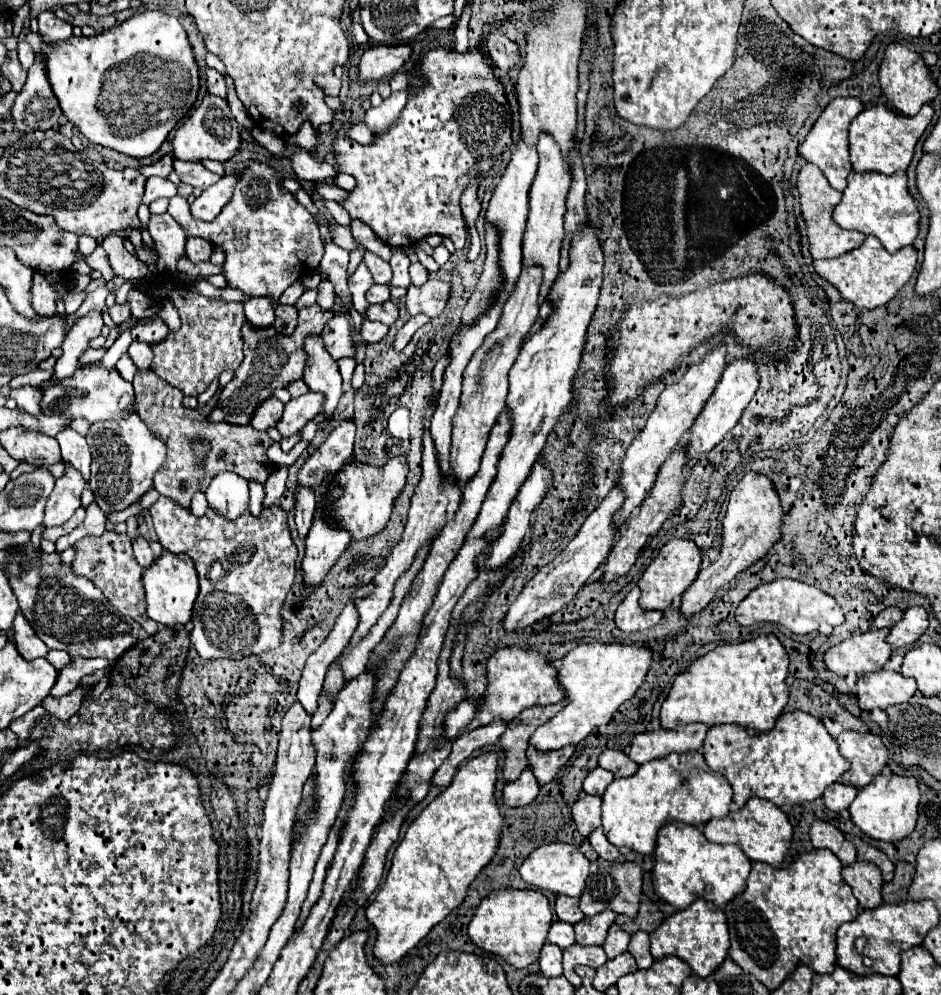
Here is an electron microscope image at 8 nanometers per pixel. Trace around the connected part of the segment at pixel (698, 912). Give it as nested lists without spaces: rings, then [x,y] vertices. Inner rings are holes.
[[[695,900],[689,908],[669,916],[651,934],[651,956],[655,960],[661,960],[665,956],[677,956],[683,962],[687,962],[697,976],[711,976],[729,956],[729,930],[723,910],[719,910],[707,900]]]

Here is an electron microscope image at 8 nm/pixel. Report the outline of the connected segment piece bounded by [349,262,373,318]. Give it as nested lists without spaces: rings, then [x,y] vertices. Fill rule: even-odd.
[[[365,262],[359,264],[359,268],[355,270],[355,274],[349,278],[349,290],[353,294],[353,306],[355,310],[365,318],[365,312],[369,308],[369,302],[365,300],[365,292],[373,286],[373,278],[371,272],[367,270]]]

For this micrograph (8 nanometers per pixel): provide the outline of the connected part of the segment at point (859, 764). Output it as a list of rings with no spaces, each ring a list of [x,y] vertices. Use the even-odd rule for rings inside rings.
[[[843,730],[837,736],[839,750],[843,758],[851,762],[849,772],[845,772],[839,782],[855,788],[863,788],[873,780],[873,776],[881,774],[887,762],[887,748],[881,738],[875,734],[857,734],[853,730]]]

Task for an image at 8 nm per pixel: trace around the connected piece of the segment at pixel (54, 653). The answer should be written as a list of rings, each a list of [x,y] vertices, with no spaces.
[[[51,650],[51,652],[47,654],[47,660],[49,660],[57,670],[61,670],[61,668],[65,668],[65,666],[69,664],[71,656],[69,656],[67,652],[61,652],[61,650]]]

